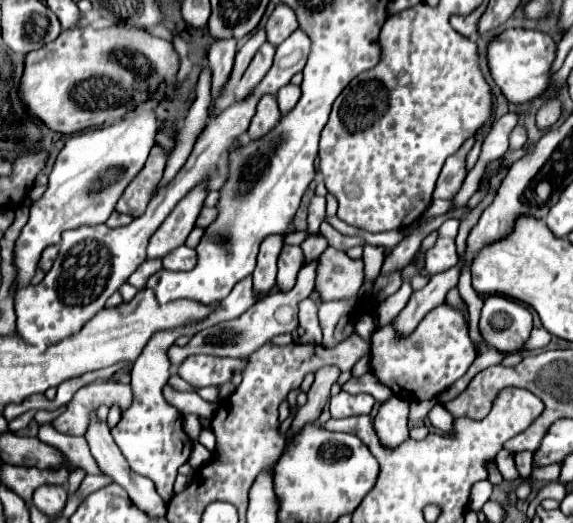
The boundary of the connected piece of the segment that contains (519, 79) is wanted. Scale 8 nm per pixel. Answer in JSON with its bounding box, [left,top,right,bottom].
[488,29,556,103]

